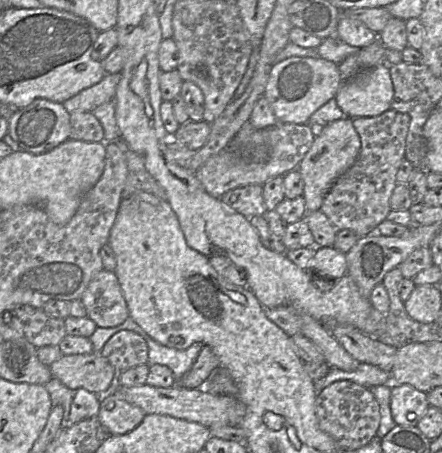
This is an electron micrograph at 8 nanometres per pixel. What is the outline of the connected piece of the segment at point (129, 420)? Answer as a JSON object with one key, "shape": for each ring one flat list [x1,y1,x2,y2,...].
{"shape":[[106,393,100,396,96,418,108,435,122,435,136,428,145,415,141,408]]}

